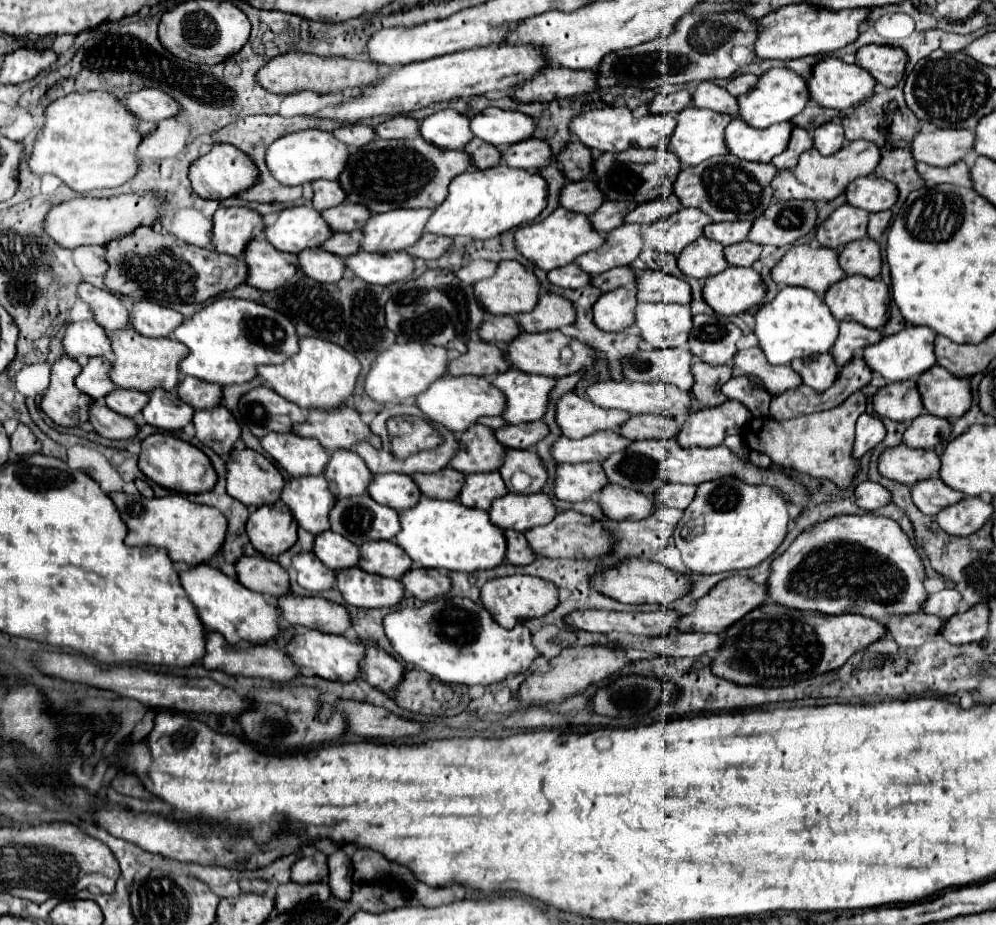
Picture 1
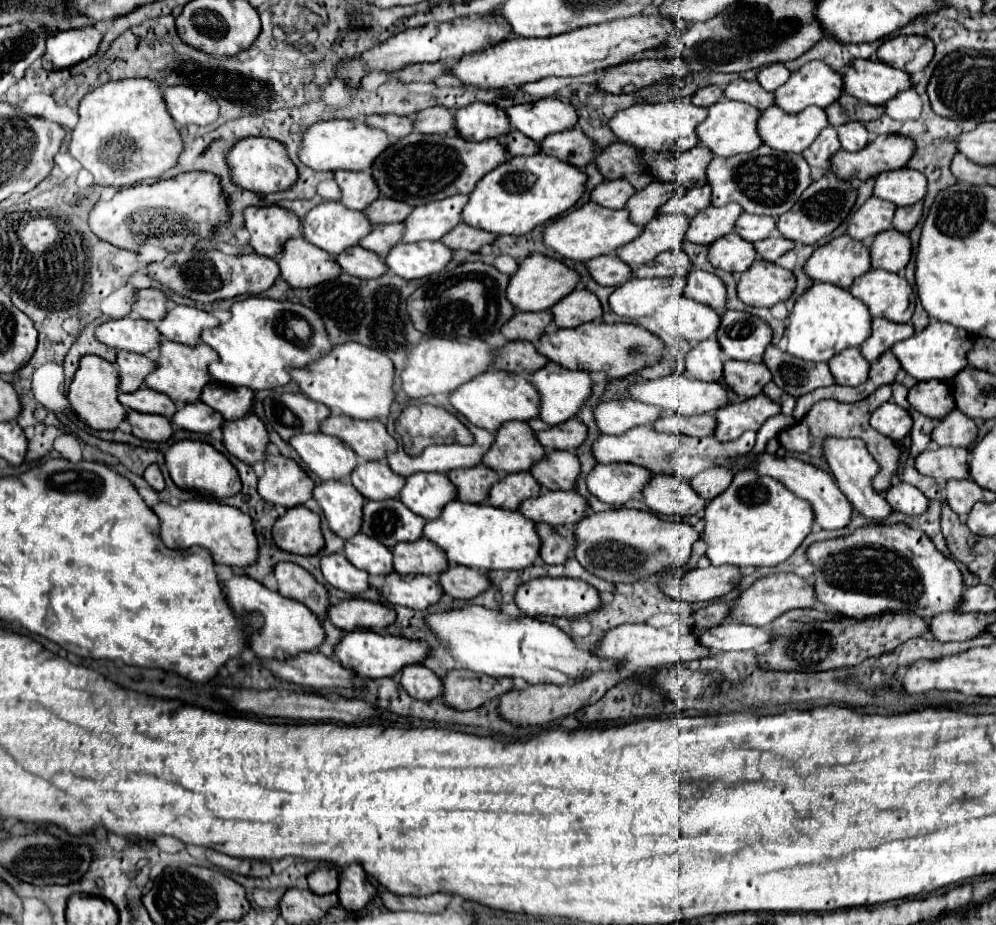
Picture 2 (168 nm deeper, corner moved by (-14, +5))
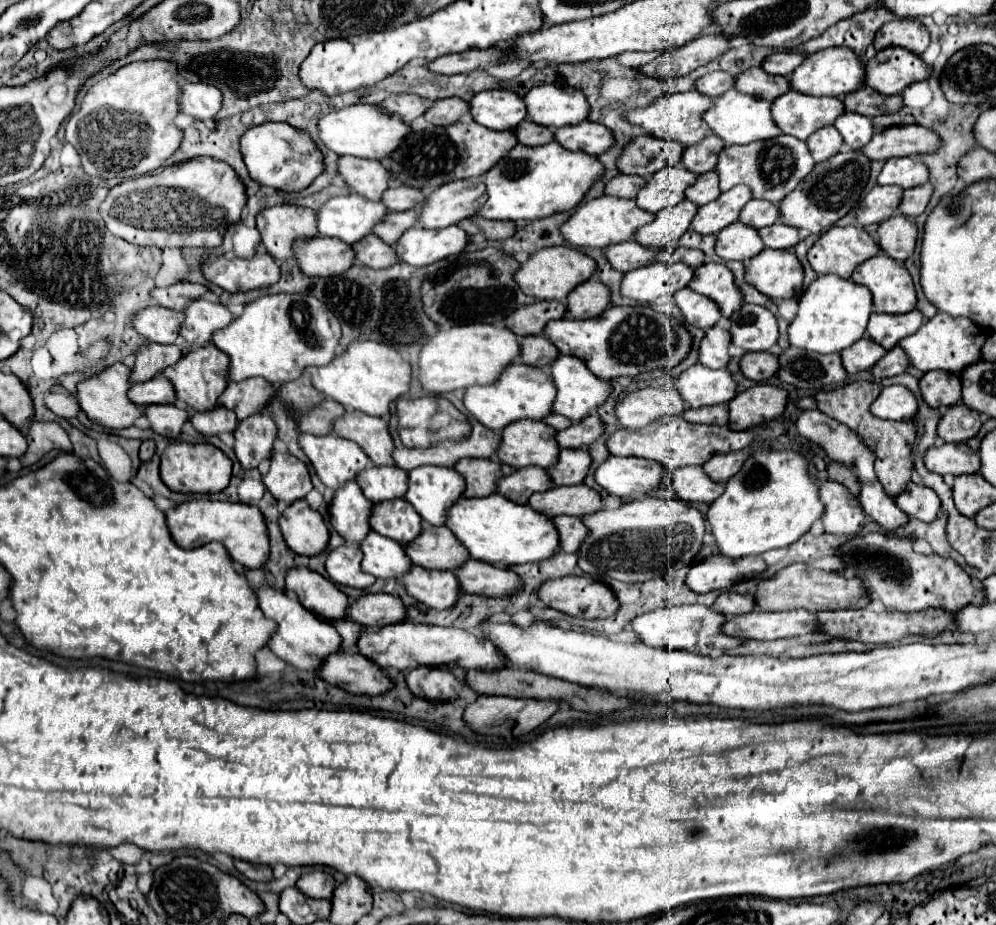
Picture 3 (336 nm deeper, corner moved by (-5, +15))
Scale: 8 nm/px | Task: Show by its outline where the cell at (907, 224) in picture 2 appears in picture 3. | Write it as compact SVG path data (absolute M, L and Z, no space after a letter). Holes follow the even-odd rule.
M931 182L905 190L905 196L899 204L899 212L909 216L909 218L917 218L927 208L931 194L933 194L933 184Z

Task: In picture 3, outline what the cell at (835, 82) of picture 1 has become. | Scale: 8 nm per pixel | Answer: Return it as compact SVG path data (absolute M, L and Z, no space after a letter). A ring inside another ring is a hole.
M891 46L865 64L865 84L881 94L901 94L909 84L923 82L931 76L931 66L919 54L901 46Z

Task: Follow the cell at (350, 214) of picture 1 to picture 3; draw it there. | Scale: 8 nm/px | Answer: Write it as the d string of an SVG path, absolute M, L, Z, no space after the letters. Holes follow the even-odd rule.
M395 186L395 188L389 188L385 194L383 194L383 204L391 210L391 212L403 212L403 210L411 210L417 206L423 208L423 202L425 202L425 194L419 190L419 188L407 188L407 186Z

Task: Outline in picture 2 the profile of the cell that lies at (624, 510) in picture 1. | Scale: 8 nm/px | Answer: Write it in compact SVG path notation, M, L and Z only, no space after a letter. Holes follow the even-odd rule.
M652 474L650 482L642 490L642 500L654 514L668 516L692 516L696 510L706 506L686 480L674 474Z

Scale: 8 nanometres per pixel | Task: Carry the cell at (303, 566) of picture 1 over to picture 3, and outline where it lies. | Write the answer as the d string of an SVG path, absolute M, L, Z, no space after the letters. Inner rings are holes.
M339 546L327 556L327 574L335 584L351 588L369 588L375 582L375 576L361 572L363 552L359 546Z

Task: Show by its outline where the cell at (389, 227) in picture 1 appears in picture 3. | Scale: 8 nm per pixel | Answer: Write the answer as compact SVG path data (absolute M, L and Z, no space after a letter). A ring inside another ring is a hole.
M453 180L427 196L427 204L419 210L419 222L423 228L459 224L463 218L475 216L483 200L487 200L487 194L481 180Z

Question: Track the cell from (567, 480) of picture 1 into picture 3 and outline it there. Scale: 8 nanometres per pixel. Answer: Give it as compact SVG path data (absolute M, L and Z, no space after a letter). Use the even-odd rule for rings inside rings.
M609 456L595 472L595 480L609 492L621 498L631 494L649 494L659 484L671 484L671 474L659 462L645 458Z

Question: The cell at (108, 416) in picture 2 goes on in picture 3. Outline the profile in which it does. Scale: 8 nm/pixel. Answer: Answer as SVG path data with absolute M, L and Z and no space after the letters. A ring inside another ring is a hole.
M117 362L107 370L103 370L99 376L93 376L77 384L77 398L79 398L81 410L87 414L91 422L97 422L105 428L129 428L135 424L139 416L143 416L143 408L133 404L127 396L127 390L131 388L129 376L131 376L131 368Z

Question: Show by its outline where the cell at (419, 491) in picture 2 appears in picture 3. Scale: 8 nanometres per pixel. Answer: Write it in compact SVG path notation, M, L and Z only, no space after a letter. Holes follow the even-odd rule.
M419 466L409 472L405 500L433 526L445 526L447 508L463 494L463 476L453 468Z

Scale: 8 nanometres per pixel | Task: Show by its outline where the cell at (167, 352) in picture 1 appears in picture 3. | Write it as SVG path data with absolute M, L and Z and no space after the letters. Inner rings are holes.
M207 344L203 348L189 350L177 364L163 370L163 376L173 382L179 400L183 400L193 412L203 412L203 410L213 410L219 406L219 396L229 384L227 368L229 368L227 354L215 348L213 344Z

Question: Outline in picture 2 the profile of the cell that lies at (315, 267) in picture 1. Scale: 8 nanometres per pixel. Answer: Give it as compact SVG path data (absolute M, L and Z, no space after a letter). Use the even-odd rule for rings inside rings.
M354 246L352 250L338 254L336 262L342 268L342 272L352 274L352 276L360 276L360 278L378 278L380 274L386 272L382 258L378 258L378 254L364 250L360 246Z

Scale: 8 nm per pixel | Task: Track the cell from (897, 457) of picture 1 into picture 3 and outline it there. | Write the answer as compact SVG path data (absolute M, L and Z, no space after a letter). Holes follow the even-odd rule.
M941 444L925 454L925 466L939 476L959 476L979 472L979 454L967 444Z

